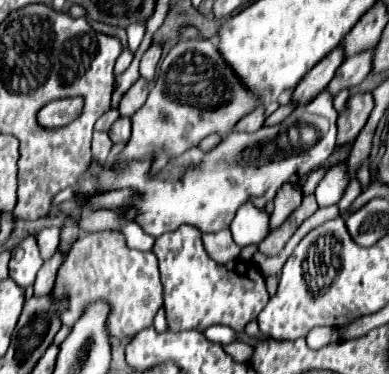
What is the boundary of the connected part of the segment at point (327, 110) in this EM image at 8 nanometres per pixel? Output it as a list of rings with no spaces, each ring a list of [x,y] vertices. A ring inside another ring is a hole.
[[[322,91],[316,99],[312,99],[306,107],[298,107],[290,117],[274,127],[264,127],[256,133],[230,133],[222,139],[222,143],[210,153],[202,153],[200,149],[190,149],[184,155],[172,159],[158,175],[150,175],[150,161],[132,161],[124,171],[112,171],[108,165],[92,163],[92,171],[78,181],[80,193],[94,191],[112,191],[134,187],[140,191],[140,199],[130,205],[138,207],[136,223],[144,227],[146,233],[160,237],[162,233],[178,229],[182,223],[198,227],[202,233],[214,233],[226,229],[238,207],[244,201],[252,201],[258,207],[266,207],[266,203],[276,195],[282,183],[298,183],[300,177],[308,175],[314,167],[322,165],[336,149],[336,109],[332,107],[332,99],[328,91]],[[298,121],[312,123],[320,129],[320,139],[316,145],[294,151],[288,129]]]

